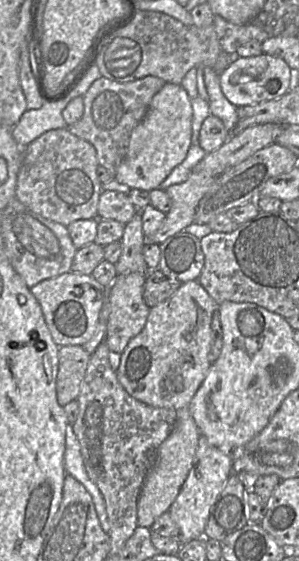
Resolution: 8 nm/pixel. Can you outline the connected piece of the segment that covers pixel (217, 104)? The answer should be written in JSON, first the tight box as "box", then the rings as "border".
{"box":[195,66,237,132],"border":[[[198,66],[195,69],[197,70],[197,68],[201,68],[204,70],[204,82],[205,82],[205,86],[207,89],[207,93],[208,93],[208,104],[209,104],[209,109],[210,109],[210,115],[216,116],[218,117],[220,120],[222,120],[222,122],[224,123],[225,127],[231,132],[232,129],[235,127],[236,123],[237,123],[237,107],[234,106],[232,103],[230,103],[227,98],[224,96],[221,87],[220,87],[220,82],[219,82],[219,74],[217,74],[215,72],[215,70],[213,69],[213,67],[203,67],[203,66]]]}

